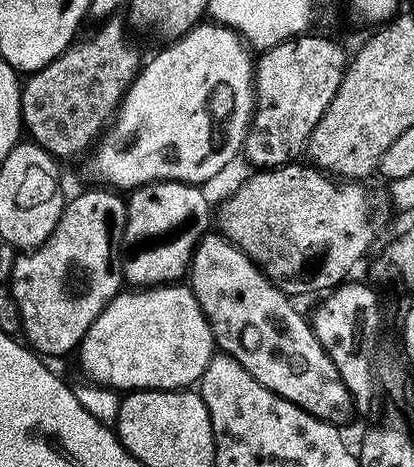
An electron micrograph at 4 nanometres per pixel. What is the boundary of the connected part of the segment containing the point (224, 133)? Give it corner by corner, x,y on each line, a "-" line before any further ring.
202,22
165,47
169,48
163,49
137,73
117,107
117,115
100,137
99,147
84,161
90,178
97,180
93,182
98,185
132,190
170,180
205,186
237,155
242,155
255,111
255,60
249,57
250,49
245,41
222,24

